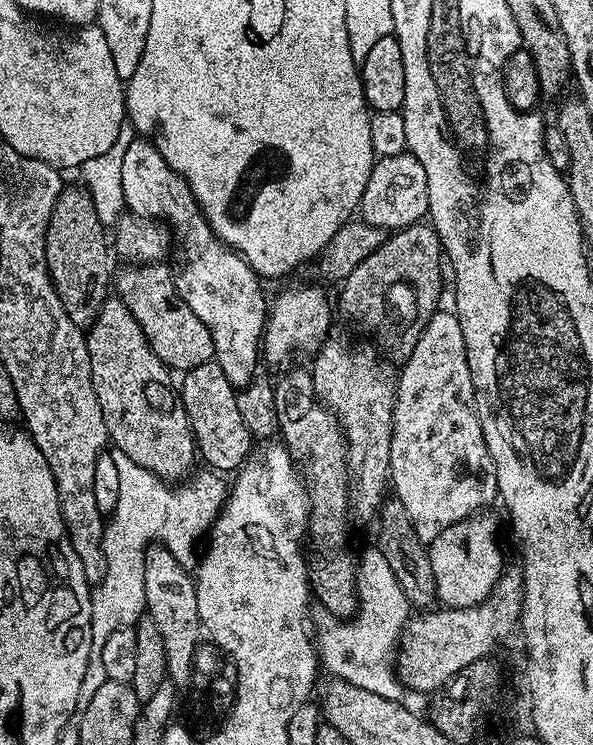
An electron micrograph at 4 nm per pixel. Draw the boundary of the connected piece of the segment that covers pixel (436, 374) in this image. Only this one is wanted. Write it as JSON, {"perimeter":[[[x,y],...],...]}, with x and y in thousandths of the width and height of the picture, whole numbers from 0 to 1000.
{"perimeter":[[[735,417],[725,427],[725,432],[718,432],[718,438],[705,454],[705,464],[698,464],[698,470],[680,485],[681,495],[676,499],[673,495],[668,513],[668,544],[664,545],[664,561],[661,562],[661,587],[658,588],[658,615],[654,616],[654,639],[658,640],[658,650],[661,644],[663,658],[668,659],[663,660],[666,670],[675,671],[678,679],[685,679],[685,695],[691,695],[705,722],[717,728],[727,728],[732,722],[739,722],[739,717],[745,717],[749,709],[769,703],[774,698],[789,697],[791,693],[821,683],[830,679],[823,677],[838,675],[840,671],[836,632],[833,631],[833,620],[826,615],[826,604],[816,592],[809,562],[803,554],[803,525],[786,481],[786,459],[779,454],[779,438],[772,432],[767,417],[749,417]]]}

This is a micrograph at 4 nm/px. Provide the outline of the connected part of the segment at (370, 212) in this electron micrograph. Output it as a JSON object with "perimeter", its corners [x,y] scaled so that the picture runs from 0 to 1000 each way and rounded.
{"perimeter":[[[686,203],[669,209],[639,211],[629,219],[617,255],[610,255],[604,290],[624,303],[649,309],[673,309],[710,299],[722,290],[722,251],[712,217]]]}

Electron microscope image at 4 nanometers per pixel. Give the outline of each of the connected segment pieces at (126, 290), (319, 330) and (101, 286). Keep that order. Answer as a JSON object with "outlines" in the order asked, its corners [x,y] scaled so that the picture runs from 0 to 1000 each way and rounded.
{"outlines":[[[[265,352],[261,354],[231,354],[228,357],[211,358],[211,365],[194,372],[192,387],[199,391],[199,400],[233,427],[233,438],[239,438],[239,448],[246,448],[251,464],[266,475],[266,481],[282,489],[285,495],[309,502],[320,498],[327,491],[341,491],[352,487],[361,479],[361,459],[354,454],[354,443],[341,438],[341,427],[307,405],[307,400],[297,388],[297,373],[292,361],[282,360],[282,353]]],[[[492,387],[487,392],[479,392],[474,395],[472,399],[467,400],[464,404],[462,401],[457,404],[455,412],[452,415],[452,427],[445,438],[445,454],[442,458],[442,483],[444,487],[449,490],[452,489],[486,489],[491,490],[494,485],[492,482],[497,481],[504,472],[521,472],[521,475],[531,475],[540,471],[540,463],[546,460],[548,456],[553,455],[556,450],[556,442],[553,439],[560,435],[560,413],[563,419],[563,408],[553,404],[553,397],[550,393],[545,392],[540,387]]],[[[110,250],[98,260],[88,297],[78,314],[78,357],[98,400],[105,400],[105,416],[138,442],[153,440],[165,427],[177,403],[185,397],[192,365],[182,361],[185,322],[175,318],[179,303],[165,293],[159,271],[140,250]]]]}

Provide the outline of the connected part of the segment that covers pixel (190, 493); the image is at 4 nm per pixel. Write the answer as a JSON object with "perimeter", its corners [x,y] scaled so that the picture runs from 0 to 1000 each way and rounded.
{"perimeter":[[[192,604],[189,612],[201,638],[199,674],[175,707],[172,738],[179,748],[179,770],[155,795],[152,877],[130,941],[125,942],[125,952],[143,957],[160,928],[182,913],[172,887],[174,863],[192,846],[228,839],[245,823],[245,744],[255,730],[287,737],[304,758],[322,764],[331,754],[331,730],[356,713],[359,701],[384,671],[388,654],[383,643],[363,630],[332,630],[319,640],[317,652],[292,652],[233,626],[204,605]]]}

